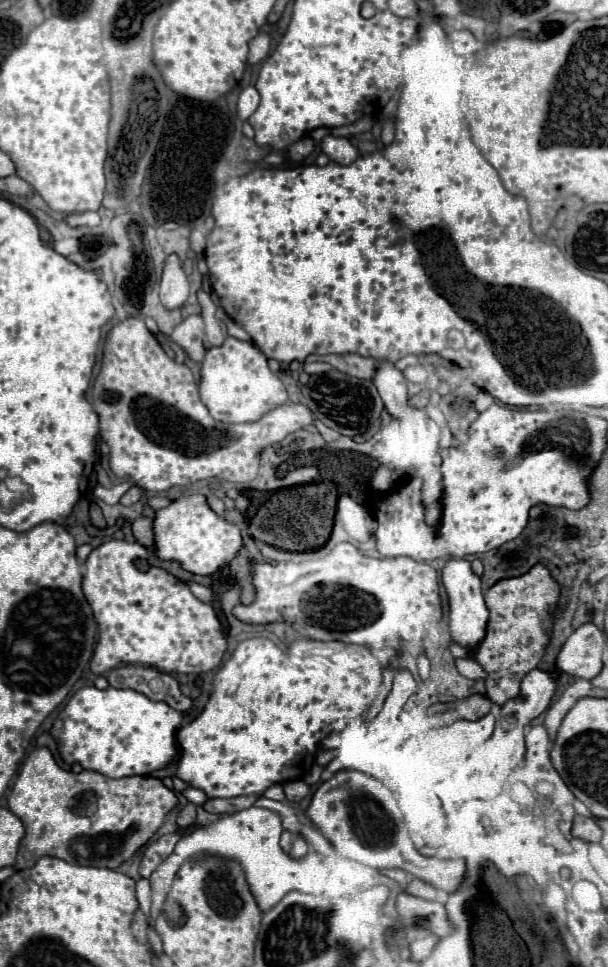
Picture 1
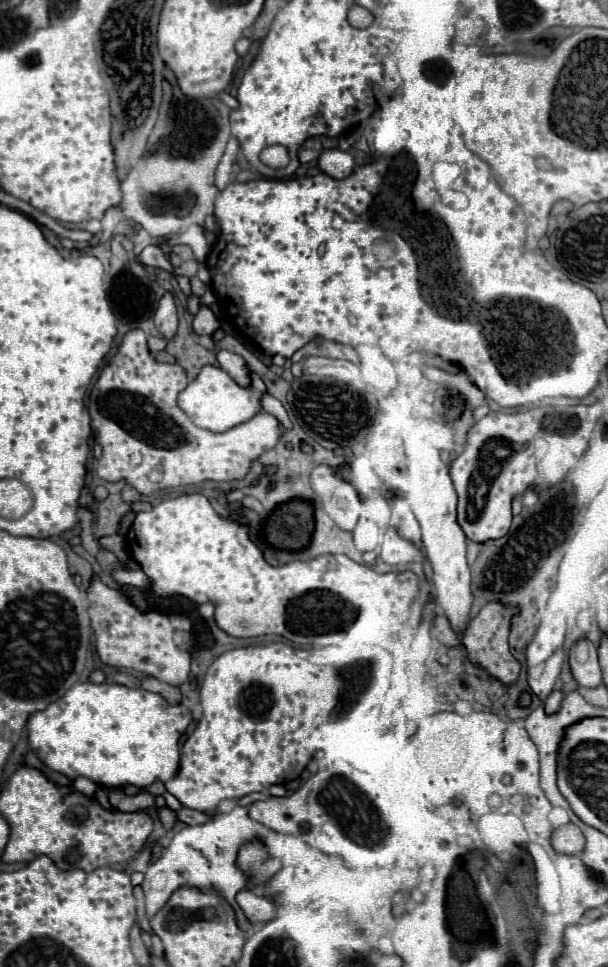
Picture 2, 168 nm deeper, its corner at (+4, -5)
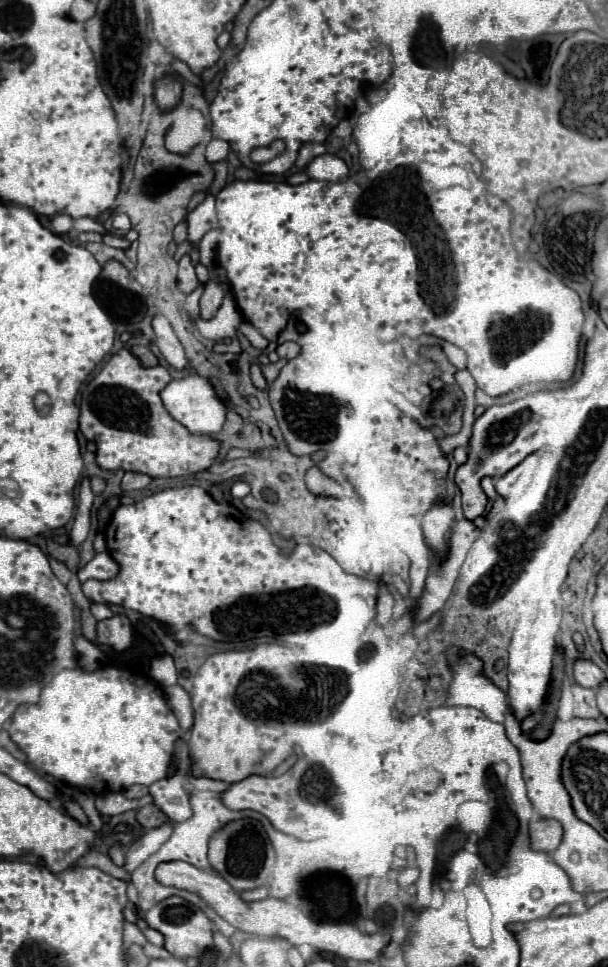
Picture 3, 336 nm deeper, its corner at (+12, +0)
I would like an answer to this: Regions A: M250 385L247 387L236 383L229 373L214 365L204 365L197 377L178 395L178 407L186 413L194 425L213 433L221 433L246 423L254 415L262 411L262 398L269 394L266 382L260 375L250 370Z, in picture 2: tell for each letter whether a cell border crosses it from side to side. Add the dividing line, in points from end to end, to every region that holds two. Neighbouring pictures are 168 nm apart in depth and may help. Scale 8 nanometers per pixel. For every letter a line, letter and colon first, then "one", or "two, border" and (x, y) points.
A: one

